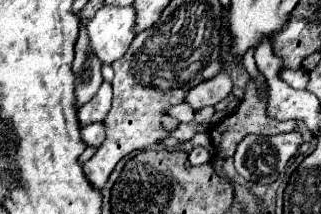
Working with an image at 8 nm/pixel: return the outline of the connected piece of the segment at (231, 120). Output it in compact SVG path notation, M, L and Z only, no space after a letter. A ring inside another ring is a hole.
M249 81L247 93L239 105L239 109L227 115L221 123L217 123L209 135L219 159L233 157L239 141L245 135L279 135L283 131L293 131L297 121L275 121L265 115L267 97L259 99L255 83Z

